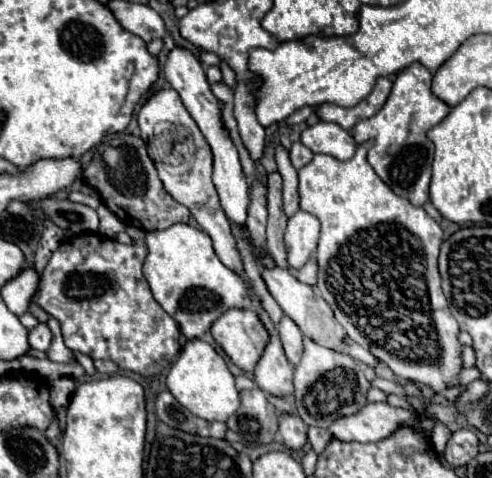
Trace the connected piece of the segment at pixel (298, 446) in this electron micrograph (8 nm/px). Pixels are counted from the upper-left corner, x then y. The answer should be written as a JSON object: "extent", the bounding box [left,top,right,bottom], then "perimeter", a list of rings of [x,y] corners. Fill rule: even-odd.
{"extent":[279,414,307,450],"perimeter":[[[285,414],[279,422],[279,434],[289,450],[303,450],[307,444],[307,424],[297,414]]]}

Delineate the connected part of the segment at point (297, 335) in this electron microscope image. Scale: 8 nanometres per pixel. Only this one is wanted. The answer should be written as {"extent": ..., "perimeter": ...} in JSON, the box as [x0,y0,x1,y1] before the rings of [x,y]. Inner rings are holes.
{"extent":[277,316,303,364],"perimeter":[[[283,316],[283,320],[277,326],[277,332],[279,332],[287,360],[291,364],[299,364],[301,354],[303,354],[303,334],[299,326],[289,316]]]}

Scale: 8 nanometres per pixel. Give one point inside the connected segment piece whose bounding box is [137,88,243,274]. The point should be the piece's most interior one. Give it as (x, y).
(182, 157)

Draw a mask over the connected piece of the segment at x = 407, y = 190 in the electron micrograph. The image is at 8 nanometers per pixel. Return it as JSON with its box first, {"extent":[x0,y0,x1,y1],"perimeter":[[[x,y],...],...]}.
{"extent":[351,64,451,206],"perimeter":[[[411,64],[409,68],[401,70],[393,82],[385,106],[375,116],[357,122],[357,126],[351,130],[359,144],[365,140],[375,140],[375,146],[367,154],[369,164],[395,194],[407,198],[415,206],[423,206],[429,200],[433,144],[427,138],[427,130],[439,124],[451,112],[451,106],[431,92],[431,80],[433,74],[423,68],[423,64]]]}

